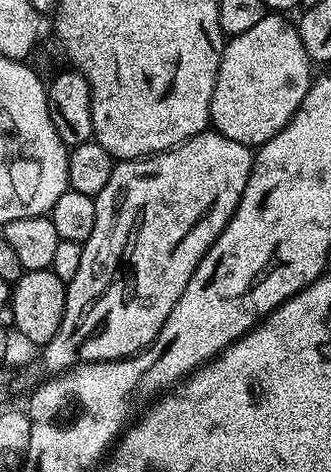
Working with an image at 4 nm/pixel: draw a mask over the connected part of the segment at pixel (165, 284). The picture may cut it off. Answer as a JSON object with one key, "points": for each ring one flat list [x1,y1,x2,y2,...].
{"points":[[203,132,192,136,187,142,174,146,171,150,164,150,160,154,152,154,144,158,122,160,117,163,108,176,108,184,98,193,94,199,96,204,96,228,92,228,92,236,82,243,82,255,80,256,80,268,74,279,66,287,66,307,64,308,64,320,56,332,56,336,44,347,44,354,54,358,58,368,69,368,77,362,117,362,119,358,129,358,143,350,154,341,154,337,164,328,164,320,168,320,168,312,176,308,176,300,184,296,184,288,188,288,188,280,196,272,200,260,212,248,212,244,224,232,228,220,236,212,240,204,240,196,244,196,244,184,248,184,248,176,252,172,254,154,251,147,240,144,236,140,228,140,228,136,217,132]]}

